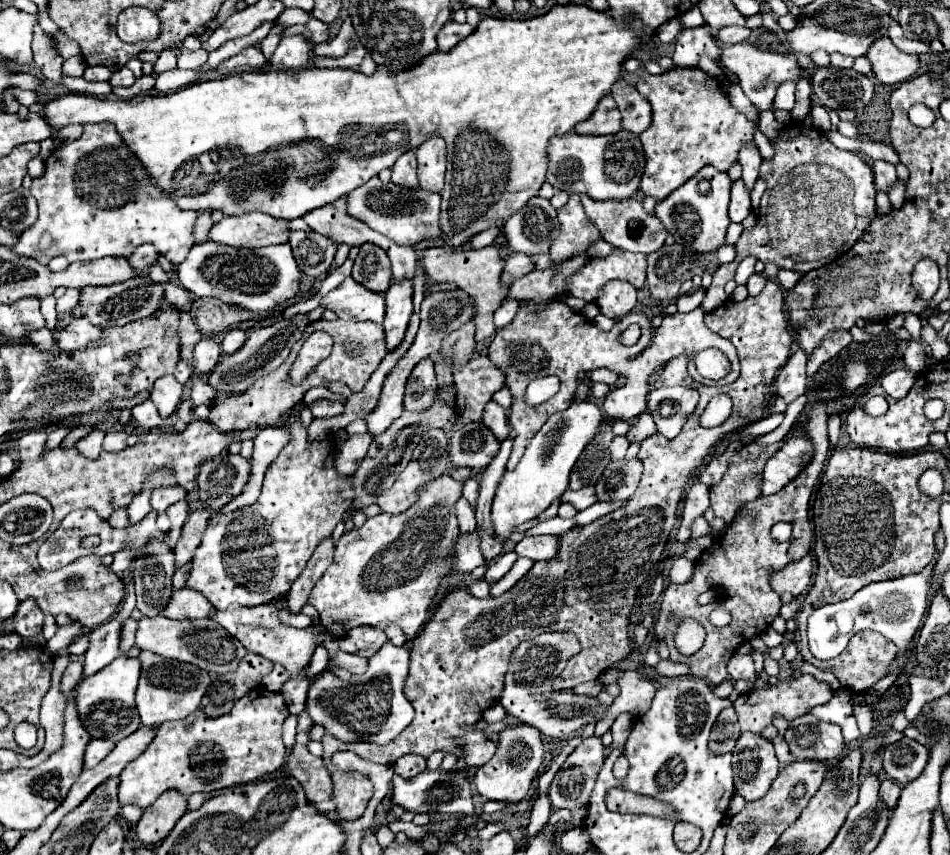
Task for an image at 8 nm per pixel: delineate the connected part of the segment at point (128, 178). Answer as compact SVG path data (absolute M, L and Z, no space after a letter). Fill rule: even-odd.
M110 122L100 124L86 124L82 136L76 142L62 144L56 148L50 158L46 160L46 172L32 182L32 196L38 200L40 216L34 228L28 228L16 246L14 252L20 256L36 258L42 264L48 264L54 256L64 256L68 262L76 260L98 260L104 256L124 256L128 258L136 246L140 244L154 244L160 254L170 254L172 264L180 264L190 248L196 244L194 240L194 224L198 214L194 210L180 210L178 204L164 194L162 188L154 184L154 178L146 174L146 168L134 156L134 152L126 146L122 136L118 134L116 126ZM48 232L52 242L46 252L40 250L40 238Z

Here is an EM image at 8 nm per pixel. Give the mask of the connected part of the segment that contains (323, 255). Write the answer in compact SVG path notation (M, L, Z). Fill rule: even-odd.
M296 230L290 234L290 246L298 268L312 278L326 274L336 254L336 244L318 232L306 234Z

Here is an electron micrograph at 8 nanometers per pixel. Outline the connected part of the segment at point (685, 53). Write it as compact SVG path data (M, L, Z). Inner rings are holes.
M684 28L676 38L676 52L672 56L676 66L696 66L700 56L710 54L714 60L718 58L718 44L708 34L706 28Z

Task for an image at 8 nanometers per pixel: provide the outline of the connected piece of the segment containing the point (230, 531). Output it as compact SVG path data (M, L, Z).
M294 412L284 424L290 432L288 444L282 448L282 452L276 456L276 460L268 466L264 476L262 494L256 504L248 508L240 508L236 512L220 516L220 520L212 520L212 524L206 528L200 546L196 548L196 554L192 558L192 568L186 580L186 586L204 594L210 604L218 610L228 608L230 604L242 604L242 606L260 606L276 600L278 596L286 596L290 590L290 584L298 578L306 562L310 560L314 548L332 536L332 530L340 522L342 514L352 506L354 502L354 484L350 476L342 476L334 468L334 456L336 448L332 442L310 442L308 430L302 426L300 416Z

